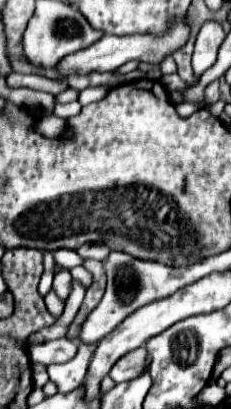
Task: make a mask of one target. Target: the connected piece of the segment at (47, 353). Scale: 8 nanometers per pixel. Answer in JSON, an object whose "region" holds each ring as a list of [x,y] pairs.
{"region":[[[62,338],[62,340],[50,340],[46,344],[28,346],[28,354],[32,363],[41,363],[46,366],[58,364],[58,362],[68,362],[76,356],[78,342]]]}

